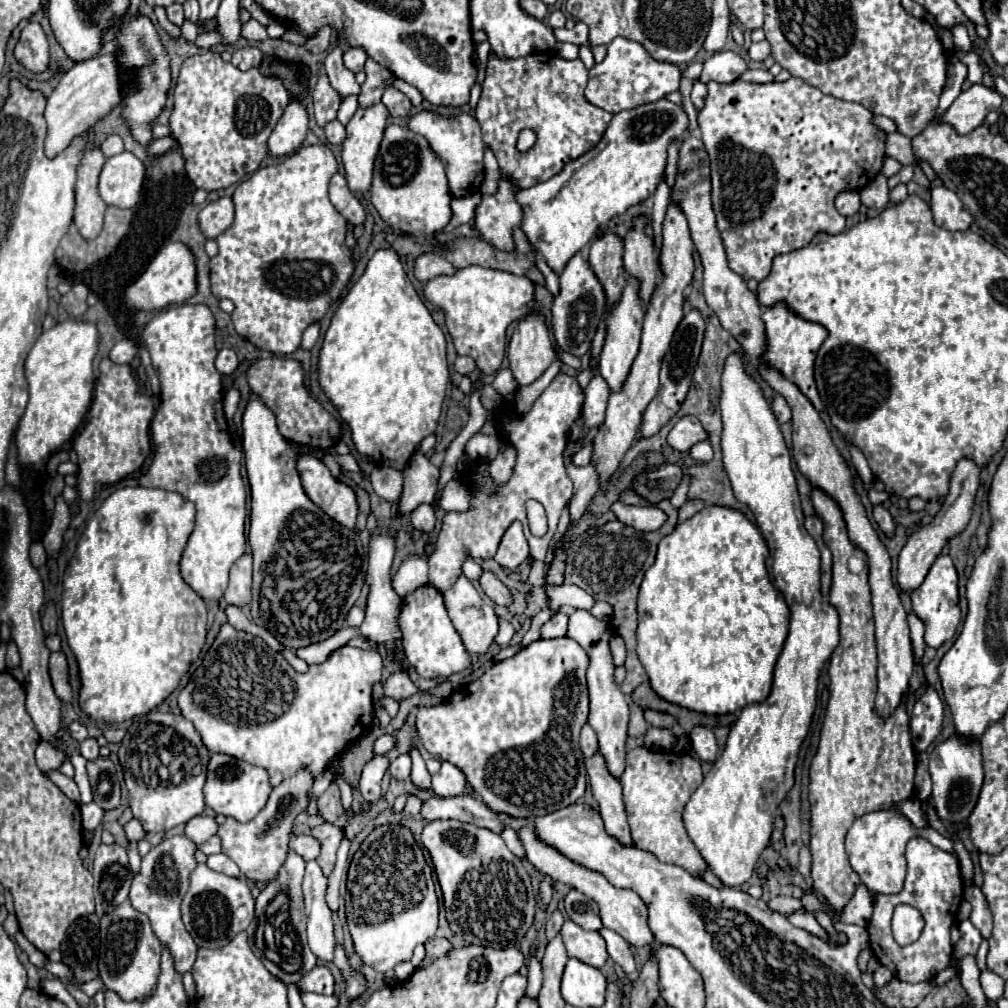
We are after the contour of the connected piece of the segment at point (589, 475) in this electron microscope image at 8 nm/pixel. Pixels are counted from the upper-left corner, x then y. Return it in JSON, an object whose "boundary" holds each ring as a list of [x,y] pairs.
{"boundary":[[[566,465],[566,471],[574,483],[574,495],[570,501],[570,527],[574,527],[586,513],[592,497],[596,495],[598,483],[596,483],[594,465],[586,465],[586,467]]]}

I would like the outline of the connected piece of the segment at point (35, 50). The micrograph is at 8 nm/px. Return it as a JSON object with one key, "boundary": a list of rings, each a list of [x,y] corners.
{"boundary":[[[38,23],[26,25],[22,29],[22,35],[16,45],[14,55],[26,69],[30,69],[34,73],[40,73],[48,67],[48,61],[50,61],[48,37]]]}

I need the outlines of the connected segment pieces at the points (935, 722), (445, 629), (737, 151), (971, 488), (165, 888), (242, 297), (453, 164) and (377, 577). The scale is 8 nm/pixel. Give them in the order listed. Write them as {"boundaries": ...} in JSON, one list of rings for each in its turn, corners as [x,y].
{"boundaries":[[[[928,687],[926,693],[914,703],[910,717],[912,717],[910,721],[912,743],[914,749],[922,753],[942,733],[944,723],[944,705],[932,687]]],[[[422,585],[404,599],[400,611],[400,629],[408,663],[418,671],[420,677],[446,679],[470,667],[470,653],[464,649],[464,641],[460,641],[460,633],[456,633],[456,627],[446,613],[442,593],[434,585]]],[[[790,77],[784,83],[746,83],[746,81],[732,81],[728,85],[720,85],[718,81],[710,81],[708,83],[708,97],[706,97],[706,105],[702,111],[698,111],[698,125],[702,131],[702,141],[706,145],[706,151],[710,155],[710,167],[712,167],[712,205],[716,211],[716,219],[718,219],[718,229],[722,233],[722,241],[726,247],[726,255],[728,255],[728,265],[734,273],[738,273],[744,281],[748,279],[756,279],[762,281],[772,267],[772,259],[780,253],[790,253],[796,249],[806,247],[812,237],[820,231],[826,233],[840,233],[846,227],[846,219],[842,219],[842,215],[836,211],[834,207],[834,199],[838,193],[842,191],[860,191],[866,187],[866,183],[874,181],[874,177],[880,173],[884,159],[886,159],[886,133],[874,125],[874,115],[858,105],[858,103],[848,103],[848,101],[840,101],[836,97],[824,95],[822,91],[818,91],[816,87],[804,83],[798,77]]],[[[964,457],[964,459],[958,461],[958,465],[952,473],[952,479],[950,479],[950,491],[948,491],[940,511],[936,513],[932,523],[920,527],[914,535],[908,537],[908,543],[904,545],[904,549],[898,557],[898,583],[900,583],[902,589],[914,591],[916,587],[920,587],[928,569],[932,567],[936,557],[942,553],[944,545],[948,545],[948,541],[952,537],[960,535],[966,529],[966,525],[970,523],[970,517],[972,517],[976,493],[980,489],[980,473],[982,473],[982,467],[976,465],[972,459]]],[[[166,837],[160,845],[152,847],[146,857],[142,857],[142,865],[138,875],[132,881],[130,887],[130,903],[136,911],[144,913],[154,929],[154,935],[166,945],[166,949],[172,953],[172,959],[176,961],[178,973],[188,973],[196,961],[196,943],[192,941],[192,935],[184,929],[182,917],[180,917],[180,901],[184,899],[184,893],[188,891],[188,881],[192,869],[196,869],[196,849],[198,845],[188,837]]],[[[310,145],[298,149],[282,163],[258,169],[232,195],[236,205],[234,225],[216,237],[220,251],[210,259],[212,293],[216,297],[228,297],[236,305],[232,321],[238,335],[248,337],[264,351],[294,353],[300,347],[304,329],[324,317],[354,273],[352,251],[346,247],[342,251],[346,219],[328,199],[328,183],[336,171],[338,165],[332,151],[326,145]]],[[[420,111],[414,117],[410,117],[408,127],[414,133],[420,133],[428,139],[430,147],[436,151],[440,161],[444,163],[446,175],[448,175],[448,187],[454,197],[466,197],[480,191],[484,181],[484,141],[480,135],[480,125],[474,115],[462,111],[456,117],[444,117],[432,111]]],[[[392,533],[386,535],[374,535],[370,539],[370,549],[368,549],[368,583],[370,583],[370,597],[368,597],[368,609],[366,609],[366,619],[360,625],[359,631],[366,637],[370,637],[376,643],[384,643],[392,653],[394,653],[394,641],[400,637],[398,629],[398,605],[400,599],[394,593],[390,585],[390,565],[394,559],[394,539]]]]}

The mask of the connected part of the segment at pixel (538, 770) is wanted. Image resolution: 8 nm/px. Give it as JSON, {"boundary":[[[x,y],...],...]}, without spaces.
{"boundary":[[[560,637],[560,639],[538,639],[534,643],[530,643],[528,647],[524,647],[520,653],[516,653],[514,657],[496,663],[494,667],[490,667],[480,681],[476,681],[474,685],[466,685],[462,689],[458,689],[456,693],[452,693],[446,701],[442,701],[440,705],[434,707],[420,707],[418,715],[416,715],[416,727],[418,727],[418,735],[422,745],[436,757],[440,757],[442,761],[450,761],[456,767],[462,769],[462,773],[466,775],[468,783],[472,785],[474,793],[482,797],[482,801],[498,811],[498,813],[508,813],[508,817],[520,817],[520,819],[528,819],[528,817],[542,817],[548,815],[552,811],[558,811],[562,807],[568,807],[572,803],[576,803],[584,791],[586,791],[586,769],[584,769],[584,755],[580,751],[580,743],[578,743],[578,735],[582,725],[588,719],[588,689],[586,689],[586,667],[588,667],[588,655],[586,651],[572,641],[570,637]]]}

